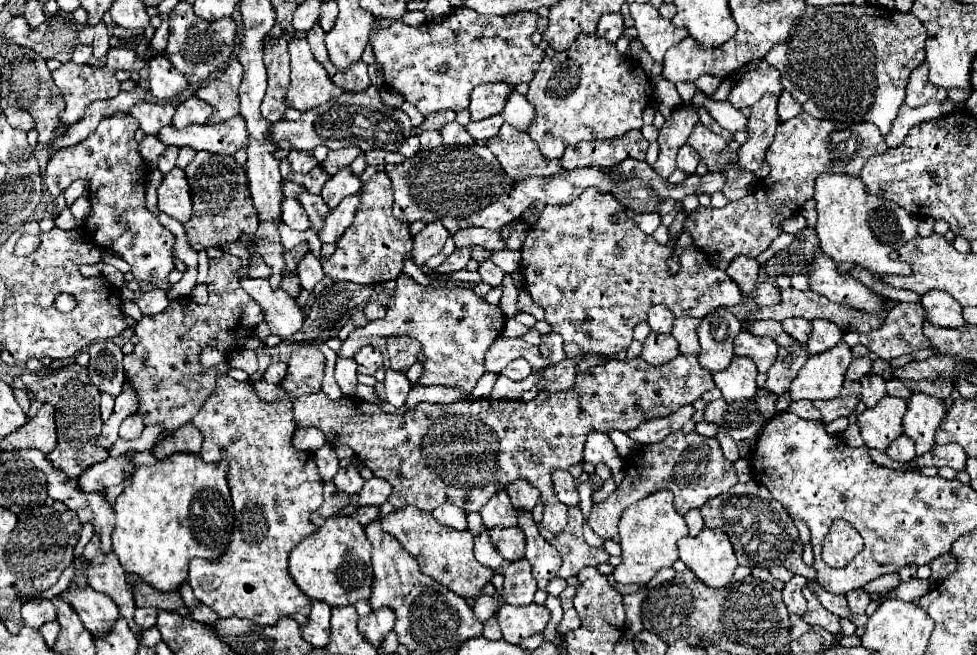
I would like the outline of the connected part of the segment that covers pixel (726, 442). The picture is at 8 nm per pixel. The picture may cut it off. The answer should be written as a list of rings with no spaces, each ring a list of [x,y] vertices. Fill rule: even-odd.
[[[719,429],[719,435],[717,435],[717,441],[721,443],[721,449],[723,449],[723,455],[727,461],[735,463],[739,459],[739,449],[737,449],[737,443],[735,439],[725,431],[725,429]]]

